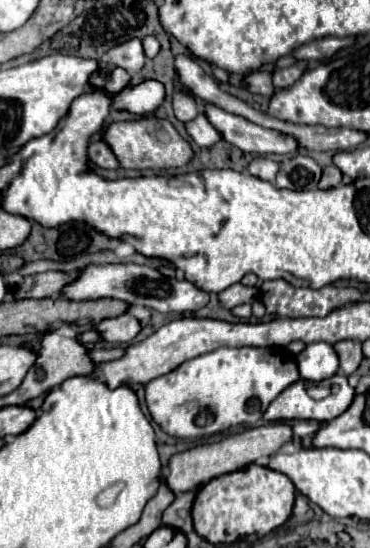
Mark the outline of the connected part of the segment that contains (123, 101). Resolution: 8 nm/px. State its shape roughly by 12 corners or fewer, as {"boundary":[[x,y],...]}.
{"boundary":[[145,81],[113,97],[115,109],[155,111],[165,97],[159,81]]}

